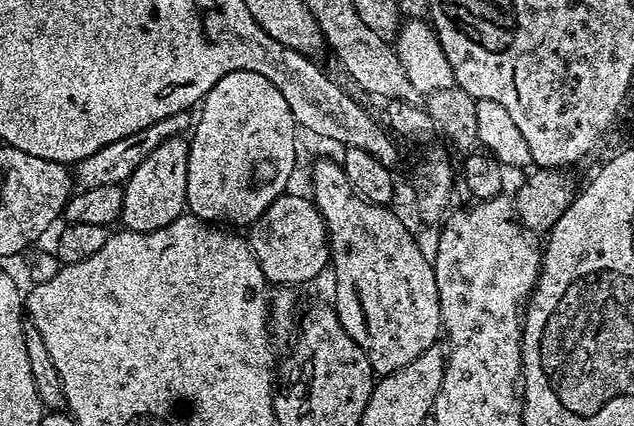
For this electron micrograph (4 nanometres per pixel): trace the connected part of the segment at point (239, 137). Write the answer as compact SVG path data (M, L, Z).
M229 71L225 79L213 83L197 112L189 137L190 216L227 227L250 227L290 186L287 184L295 173L297 126L293 111L289 111L285 95L265 75Z

